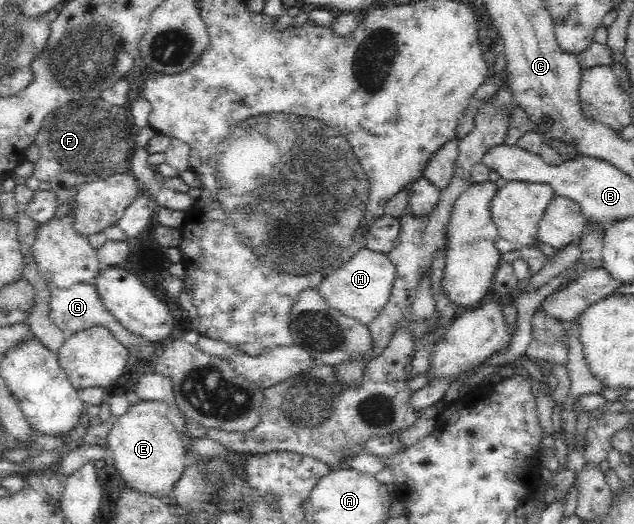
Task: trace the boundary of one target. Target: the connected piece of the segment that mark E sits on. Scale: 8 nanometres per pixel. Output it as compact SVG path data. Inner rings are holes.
M141 401L128 405L126 413L116 417L106 436L108 460L124 479L125 485L152 497L168 497L186 469L188 459L181 437L168 418L169 407L163 401Z

